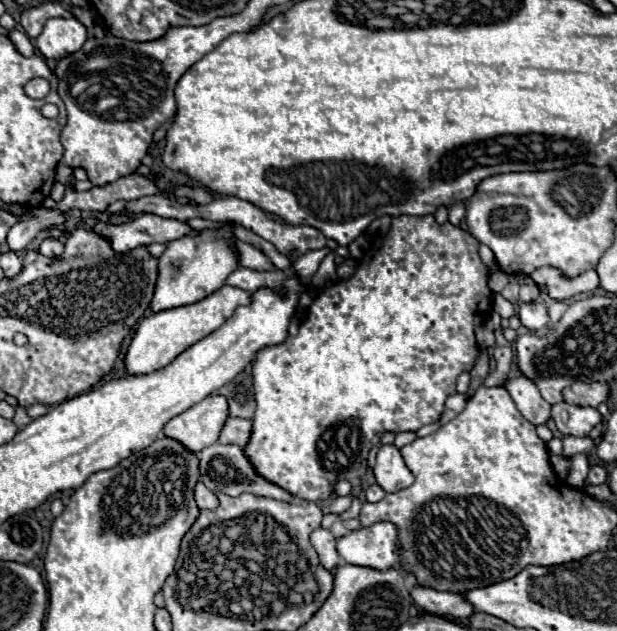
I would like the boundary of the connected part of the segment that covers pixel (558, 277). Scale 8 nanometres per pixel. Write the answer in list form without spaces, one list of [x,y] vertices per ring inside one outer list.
[[[539,267],[529,277],[539,285],[547,289],[547,295],[555,301],[567,301],[573,299],[579,293],[595,291],[599,285],[599,277],[595,271],[581,273],[579,277],[565,277],[561,269],[555,267]]]

